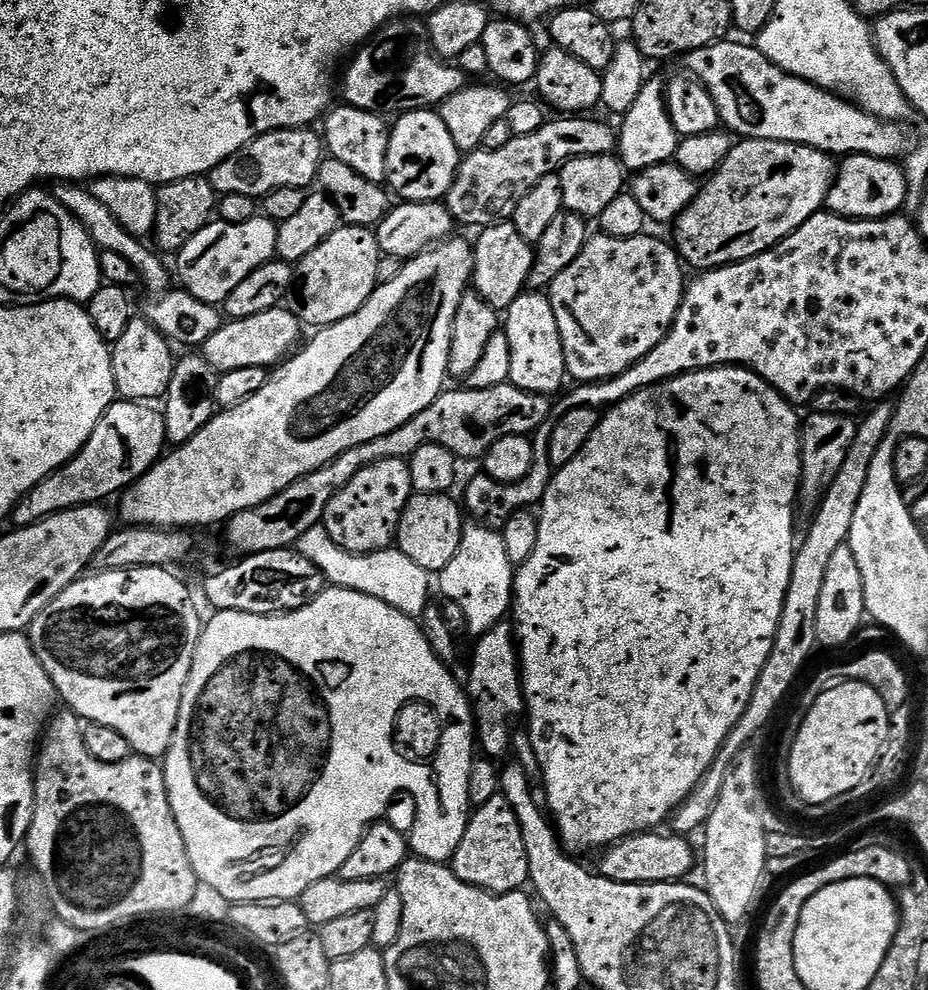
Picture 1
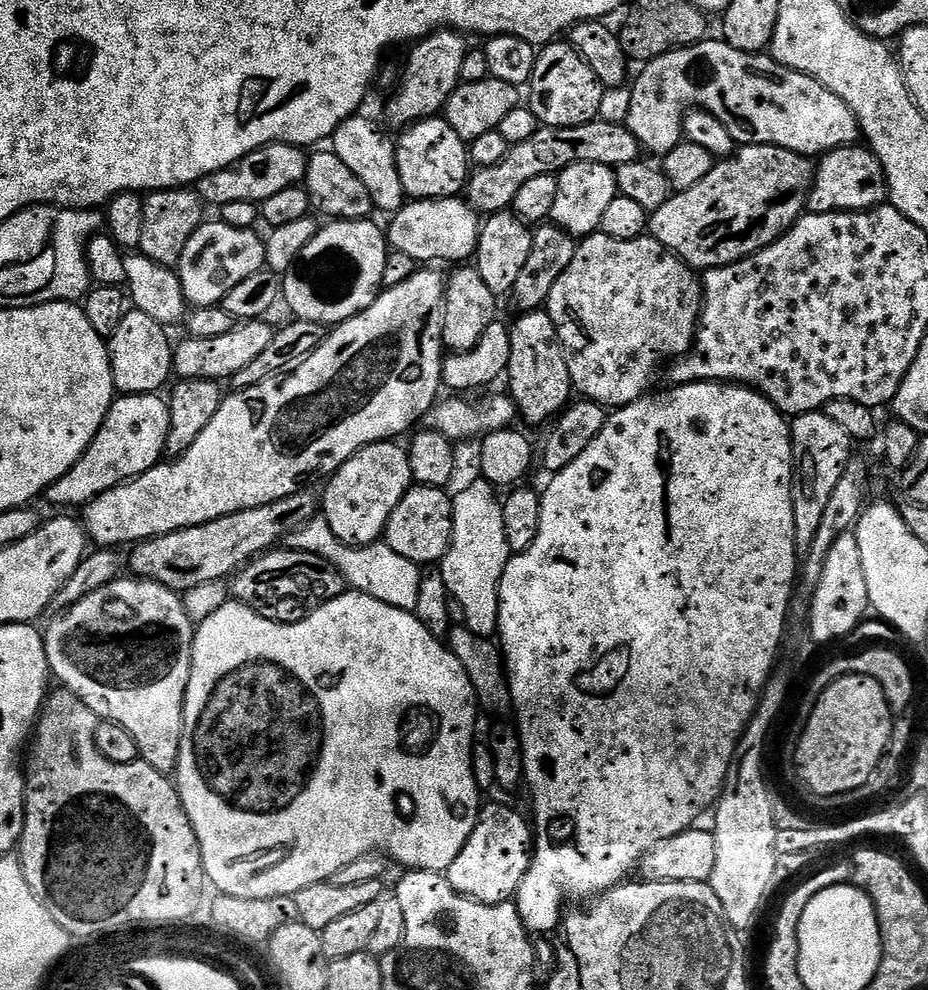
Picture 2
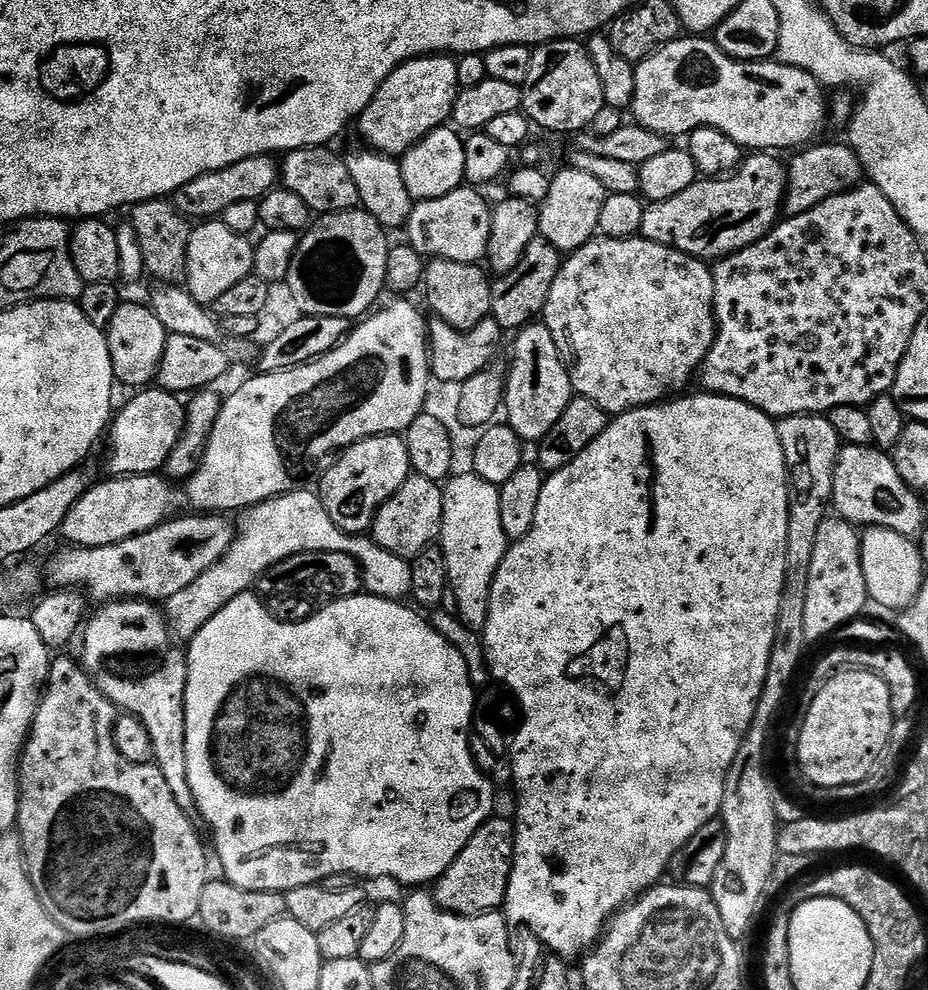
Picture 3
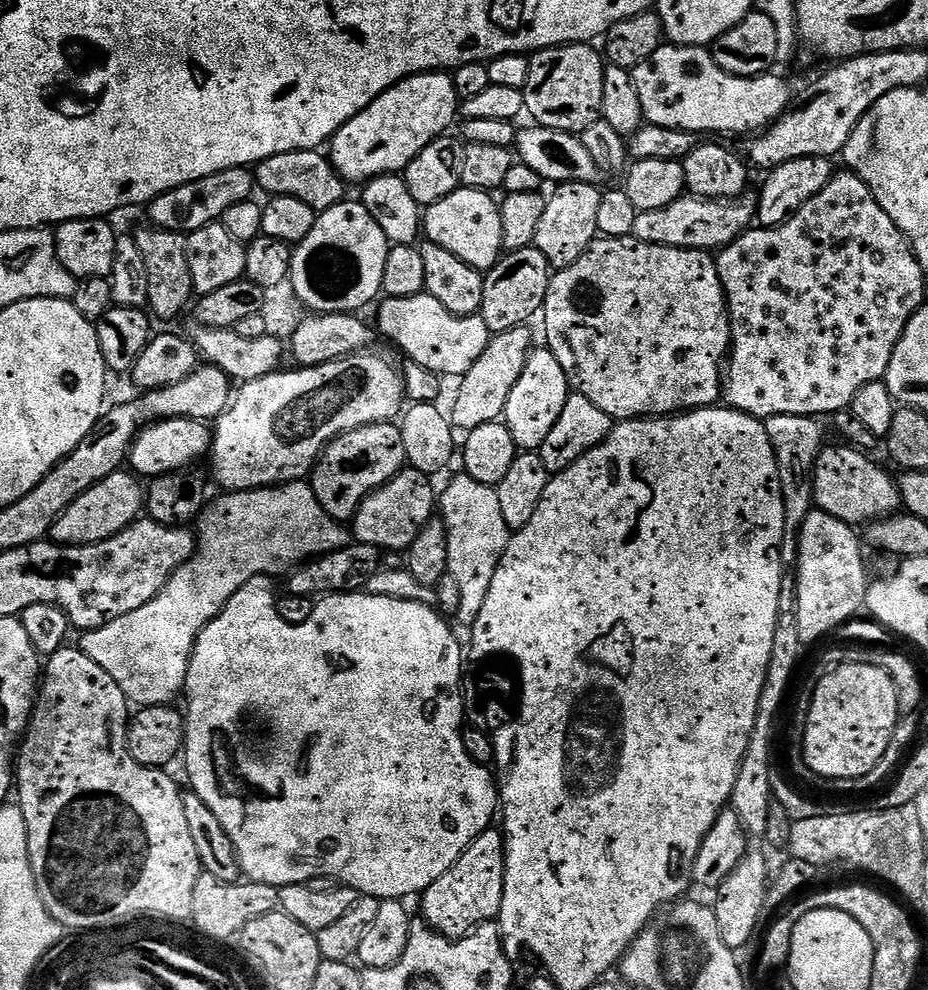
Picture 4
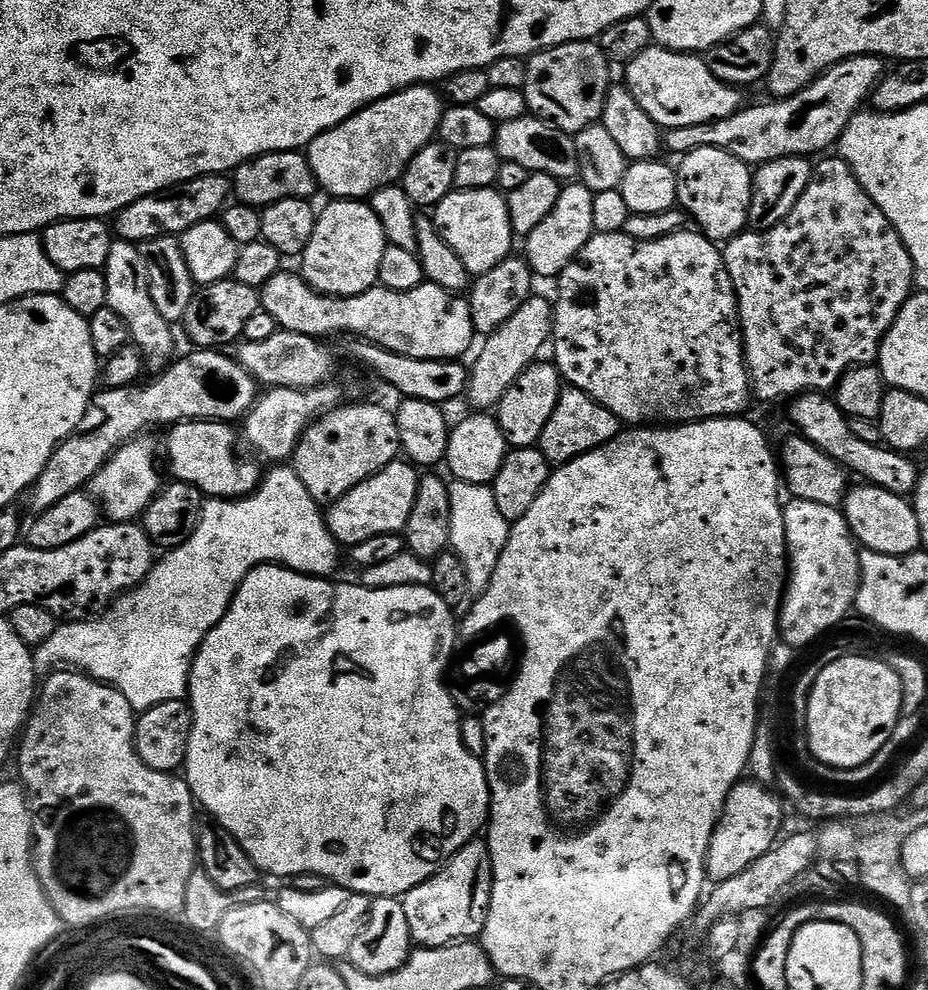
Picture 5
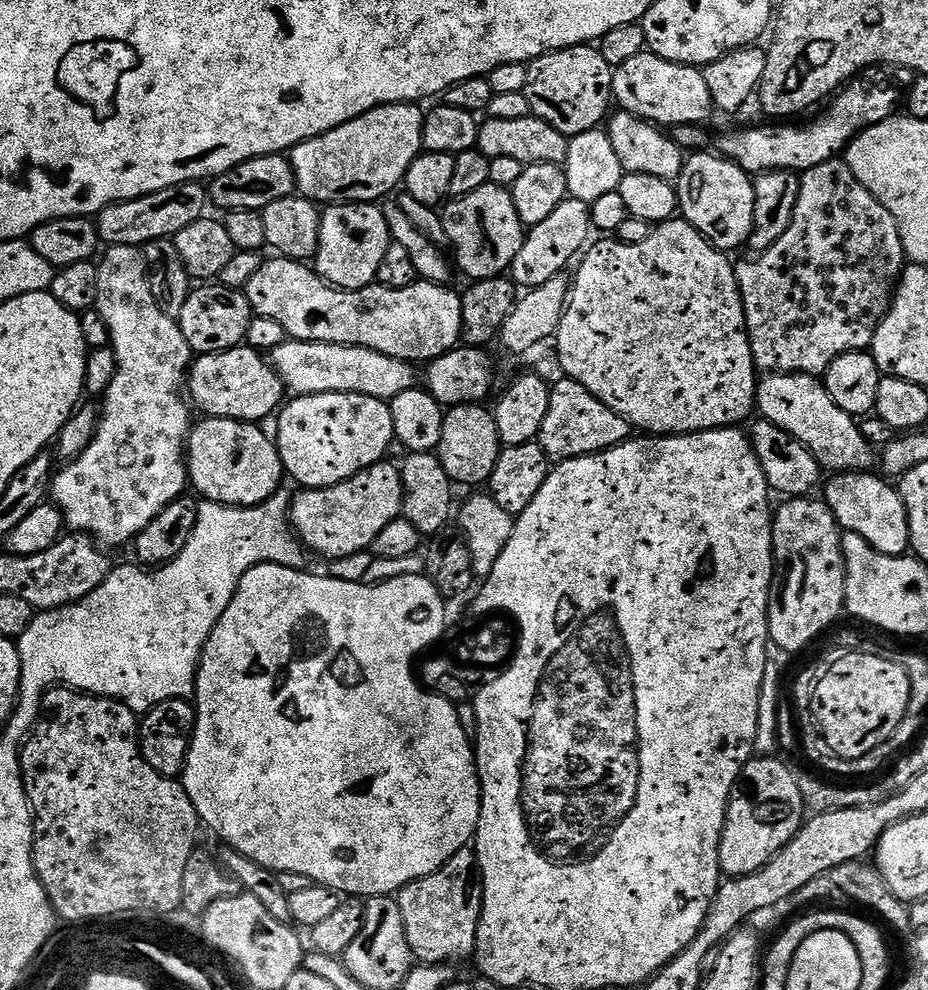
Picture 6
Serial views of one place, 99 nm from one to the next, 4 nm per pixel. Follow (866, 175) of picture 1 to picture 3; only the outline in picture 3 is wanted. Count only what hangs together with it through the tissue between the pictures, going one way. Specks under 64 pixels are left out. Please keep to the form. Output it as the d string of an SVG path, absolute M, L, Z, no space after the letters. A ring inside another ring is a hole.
M813 143L803 150L797 151L792 161L787 161L786 171L788 185L784 188L782 212L785 217L806 214L806 210L814 210L826 198L834 198L839 192L848 192L857 187L864 176L864 168L856 152L847 143L820 144Z

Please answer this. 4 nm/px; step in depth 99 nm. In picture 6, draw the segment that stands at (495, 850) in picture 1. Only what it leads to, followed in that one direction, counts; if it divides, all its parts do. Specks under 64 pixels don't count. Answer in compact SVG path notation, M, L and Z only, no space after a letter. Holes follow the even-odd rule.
M471 847L454 854L454 858L450 858L434 874L401 888L398 899L402 910L402 922L406 922L406 942L410 942L413 957L421 965L448 966L453 963L451 960L464 960L467 956L469 959L475 953L480 915L484 909L484 876Z

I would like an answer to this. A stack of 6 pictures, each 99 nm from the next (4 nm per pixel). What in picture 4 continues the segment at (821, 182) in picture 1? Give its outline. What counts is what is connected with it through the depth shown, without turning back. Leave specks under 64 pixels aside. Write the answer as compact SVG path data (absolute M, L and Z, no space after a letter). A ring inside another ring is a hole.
M685 194L679 200L670 202L670 206L662 206L662 210L637 212L632 236L658 246L722 250L753 227L756 220L756 202L757 197L751 194L731 200L703 200L700 196Z

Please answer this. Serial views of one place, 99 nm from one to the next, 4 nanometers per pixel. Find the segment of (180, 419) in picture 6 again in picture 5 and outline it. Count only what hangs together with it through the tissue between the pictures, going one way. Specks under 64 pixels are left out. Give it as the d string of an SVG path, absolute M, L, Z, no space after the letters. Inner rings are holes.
M117 239L110 246L110 258L106 258L103 269L106 278L106 294L108 307L114 314L126 322L131 343L139 348L149 365L164 366L173 359L172 351L176 348L176 336L173 325L169 324L158 309L154 307L154 298L150 298L150 282L146 278L146 265L139 247L129 240ZM148 434L137 436L129 444L124 444L109 458L106 466L94 474L90 495L109 521L118 524L139 521L150 502L160 492L162 479L160 480L160 468L156 465L156 444L150 437Z

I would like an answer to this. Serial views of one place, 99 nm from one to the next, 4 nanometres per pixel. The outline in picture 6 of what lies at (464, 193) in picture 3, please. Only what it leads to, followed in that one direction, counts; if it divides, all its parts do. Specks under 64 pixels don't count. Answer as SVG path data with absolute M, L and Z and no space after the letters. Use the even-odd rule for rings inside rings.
M488 183L486 186L474 190L474 194L466 194L455 202L445 203L442 215L448 235L448 244L451 247L456 247L456 256L454 252L455 267L459 271L461 268L469 276L467 278L469 281L489 280L495 276L504 276L511 269L514 258L518 258L518 250L522 250L526 226L518 218L518 210L514 206L509 189L499 188L497 184Z

